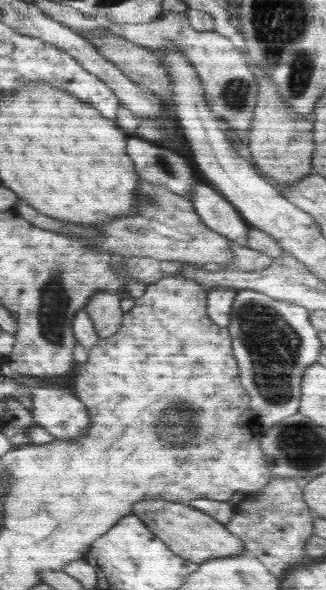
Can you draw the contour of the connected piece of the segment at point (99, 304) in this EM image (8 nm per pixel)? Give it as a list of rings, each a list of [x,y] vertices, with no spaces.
[[[98,292],[84,307],[84,311],[93,321],[94,329],[100,338],[110,337],[119,330],[123,320],[123,311],[120,307],[121,298],[110,292]]]

